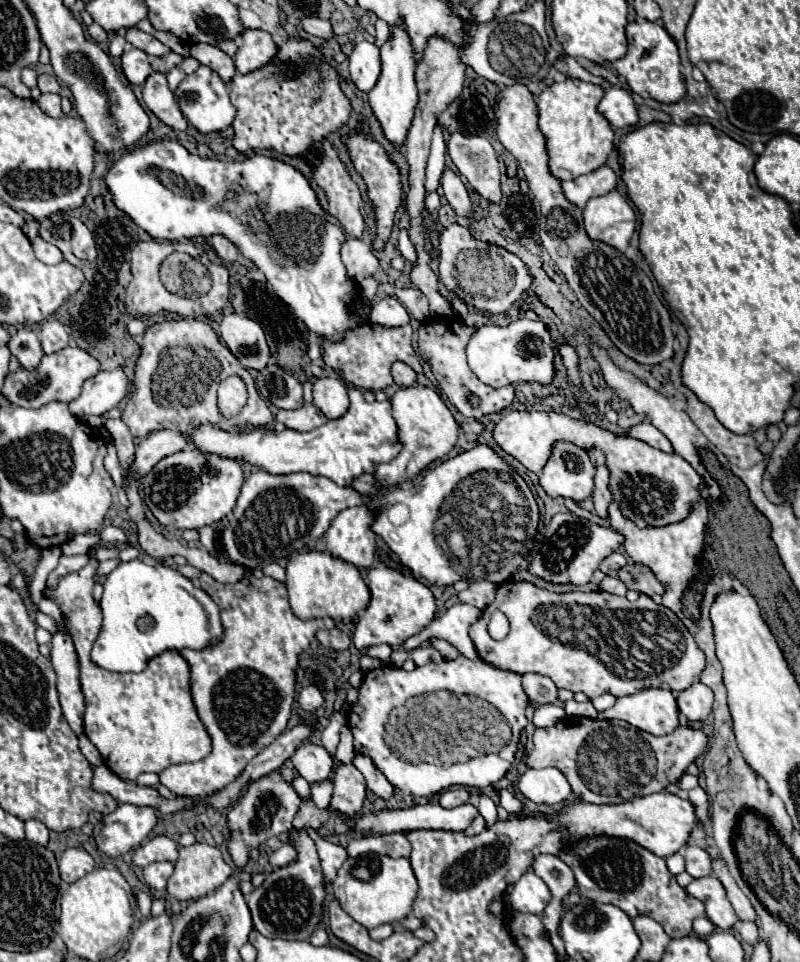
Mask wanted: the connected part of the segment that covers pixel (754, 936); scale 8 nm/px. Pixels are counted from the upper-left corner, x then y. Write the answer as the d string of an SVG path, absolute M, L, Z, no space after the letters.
M743 920L743 922L739 922L739 926L735 926L735 930L741 934L741 938L745 940L745 942L749 942L749 944L755 944L757 940L759 940L759 934L757 934L757 924L755 922L747 922L747 920Z

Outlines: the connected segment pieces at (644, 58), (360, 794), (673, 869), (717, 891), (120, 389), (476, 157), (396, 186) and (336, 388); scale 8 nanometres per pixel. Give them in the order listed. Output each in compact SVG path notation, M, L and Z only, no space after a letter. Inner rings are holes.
M631 22L627 26L627 38L629 38L629 52L625 58L615 60L611 68L617 70L619 76L623 76L631 88L631 92L639 94L641 98L653 98L663 104L675 104L687 94L685 80L681 76L681 64L677 54L675 40L667 34L663 26L657 26L655 22Z
M341 764L333 774L333 798L329 808L347 816L361 810L365 800L365 778L355 766Z
M673 854L667 858L667 868L671 874L681 874L685 870L685 860L681 854Z
M713 876L693 880L685 888L693 898L701 900L705 904L705 916L721 930L731 930L735 922L739 920L733 906L729 904L725 890L721 888L721 882Z
M123 368L115 372L99 372L83 384L83 392L79 398L69 402L69 412L75 418L83 418L87 414L103 416L111 408L115 408L127 394L127 376Z
M453 132L447 140L447 152L457 170L487 202L501 204L501 170L495 150L487 138Z
M357 134L357 136L349 136L345 138L347 142L347 150L349 150L349 156L353 160L353 166L355 170L363 176L365 184L367 184L367 192L369 192L369 200L373 202L373 208L375 208L375 228L377 228L377 234L373 238L373 246L379 250L385 246L385 240L389 238L391 234L391 228L393 228L393 214L401 202L401 182L399 182L399 170L393 162L389 162L385 150L381 144L365 138L363 134Z
M317 378L313 382L313 402L331 420L343 416L349 408L347 386L337 378Z

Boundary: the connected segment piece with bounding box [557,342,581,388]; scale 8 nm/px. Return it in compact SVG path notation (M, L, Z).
M561 342L561 344L557 346L557 352L559 352L561 360L563 360L563 366L565 366L565 370L567 370L569 382L571 382L573 386L581 388L581 370L579 370L579 356L577 356L575 348L573 348L573 346L569 346L567 342Z

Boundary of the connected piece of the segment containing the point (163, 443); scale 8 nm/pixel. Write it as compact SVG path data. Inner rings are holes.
M171 430L151 432L147 438L143 438L137 444L137 450L135 450L135 456L129 464L129 470L137 478L143 478L161 458L183 450L187 444L189 444L189 438L183 434L177 434Z

